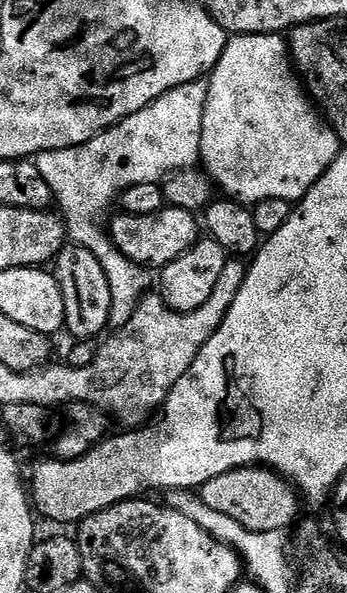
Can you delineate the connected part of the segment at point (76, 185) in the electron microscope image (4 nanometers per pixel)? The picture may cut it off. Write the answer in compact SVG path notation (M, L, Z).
M205 79L183 83L183 87L169 89L159 95L159 99L143 107L143 111L135 111L135 115L105 129L87 143L43 151L35 158L39 175L47 179L47 187L51 187L56 204L65 208L63 220L68 240L87 247L87 251L103 263L103 271L107 271L107 283L111 283L110 326L125 325L141 298L146 296L146 270L113 246L113 240L97 222L97 216L115 205L123 190L148 181L160 182L170 173L192 169L200 162L203 111L208 90L209 82Z

